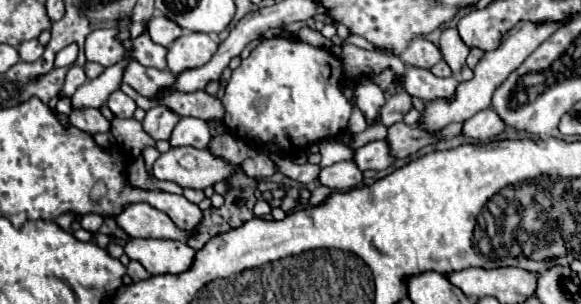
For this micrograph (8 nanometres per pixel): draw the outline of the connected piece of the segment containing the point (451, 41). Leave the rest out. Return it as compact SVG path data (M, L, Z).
M446 27L440 35L440 51L444 61L450 65L454 75L460 75L460 69L466 65L466 57L470 49L462 43L456 27Z

